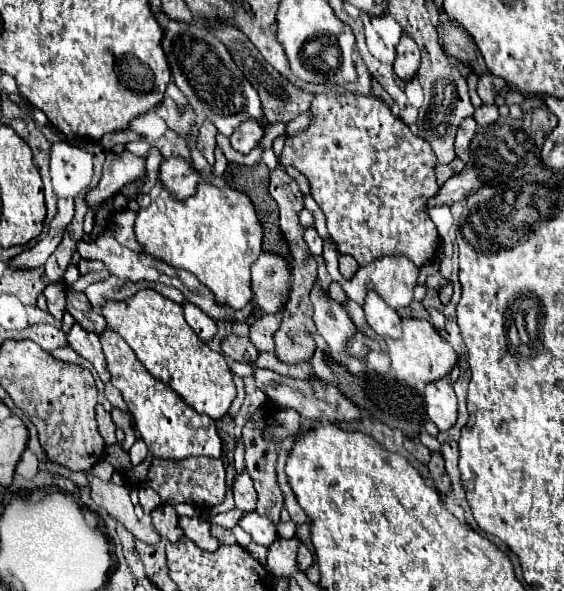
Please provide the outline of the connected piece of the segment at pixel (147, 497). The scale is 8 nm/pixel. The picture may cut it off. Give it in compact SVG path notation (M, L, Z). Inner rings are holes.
M142 485L142 487L138 489L138 495L140 495L140 505L142 505L142 509L144 509L146 515L148 515L152 509L156 509L156 507L160 505L158 493L156 493L154 489L150 489L148 485Z

